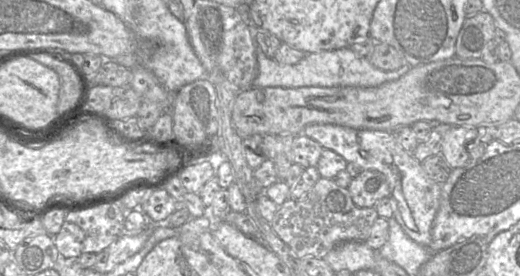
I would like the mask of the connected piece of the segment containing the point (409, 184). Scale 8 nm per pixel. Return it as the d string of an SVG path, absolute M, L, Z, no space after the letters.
M309 124L302 134L317 141L324 149L336 152L347 163L353 163L363 170L382 173L389 184L390 196L397 202L393 217L412 240L428 248L432 224L440 204L441 185L428 176L413 152L402 148L390 131L354 129L334 124Z

